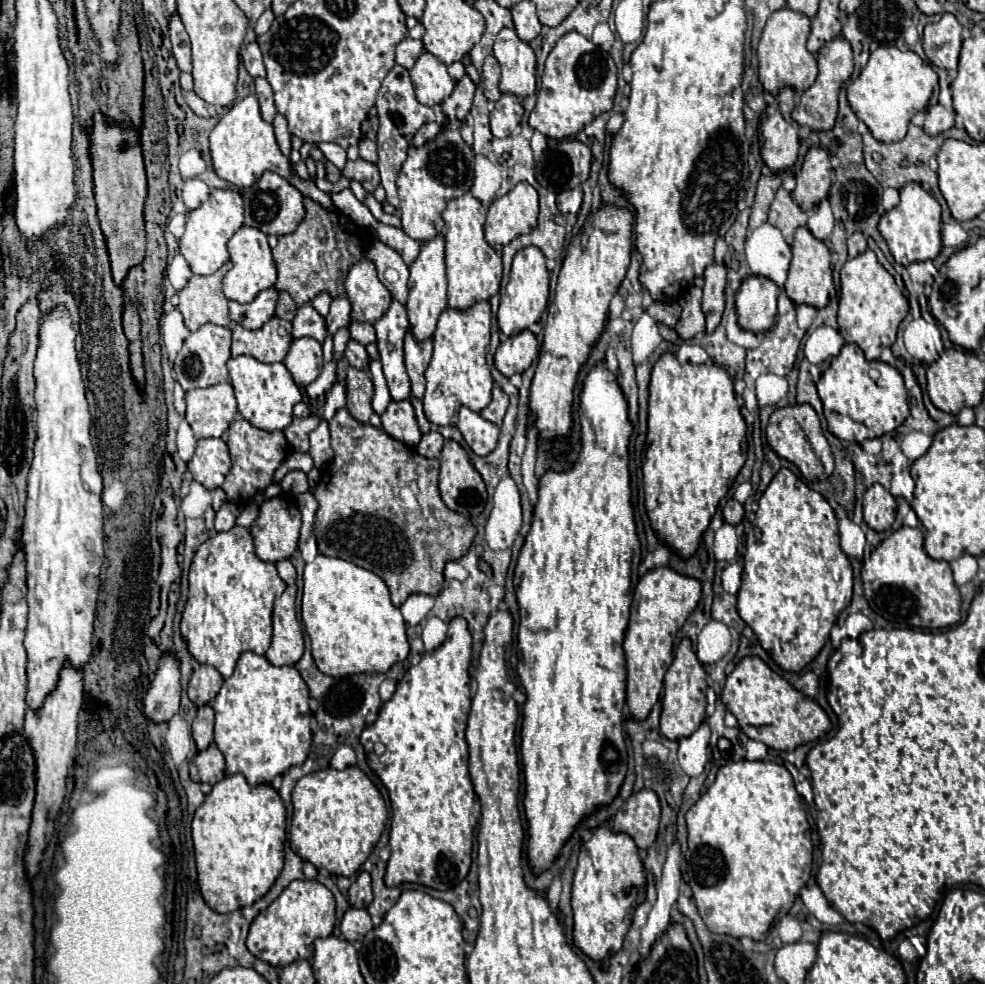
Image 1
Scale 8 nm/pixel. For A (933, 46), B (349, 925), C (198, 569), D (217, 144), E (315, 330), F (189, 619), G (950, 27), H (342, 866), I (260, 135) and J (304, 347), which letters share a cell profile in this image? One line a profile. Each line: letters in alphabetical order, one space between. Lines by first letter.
A G
B
C F
D I
E
H
J

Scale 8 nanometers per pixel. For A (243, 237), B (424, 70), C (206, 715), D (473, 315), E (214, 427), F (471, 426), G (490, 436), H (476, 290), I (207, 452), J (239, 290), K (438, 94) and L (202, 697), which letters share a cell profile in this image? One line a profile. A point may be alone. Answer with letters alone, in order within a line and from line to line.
A J
B K
C
D
E
F G
H
I
L

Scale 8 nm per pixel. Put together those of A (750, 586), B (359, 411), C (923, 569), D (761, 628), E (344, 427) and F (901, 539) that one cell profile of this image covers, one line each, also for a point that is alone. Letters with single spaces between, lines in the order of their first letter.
A D
B
C F
E

